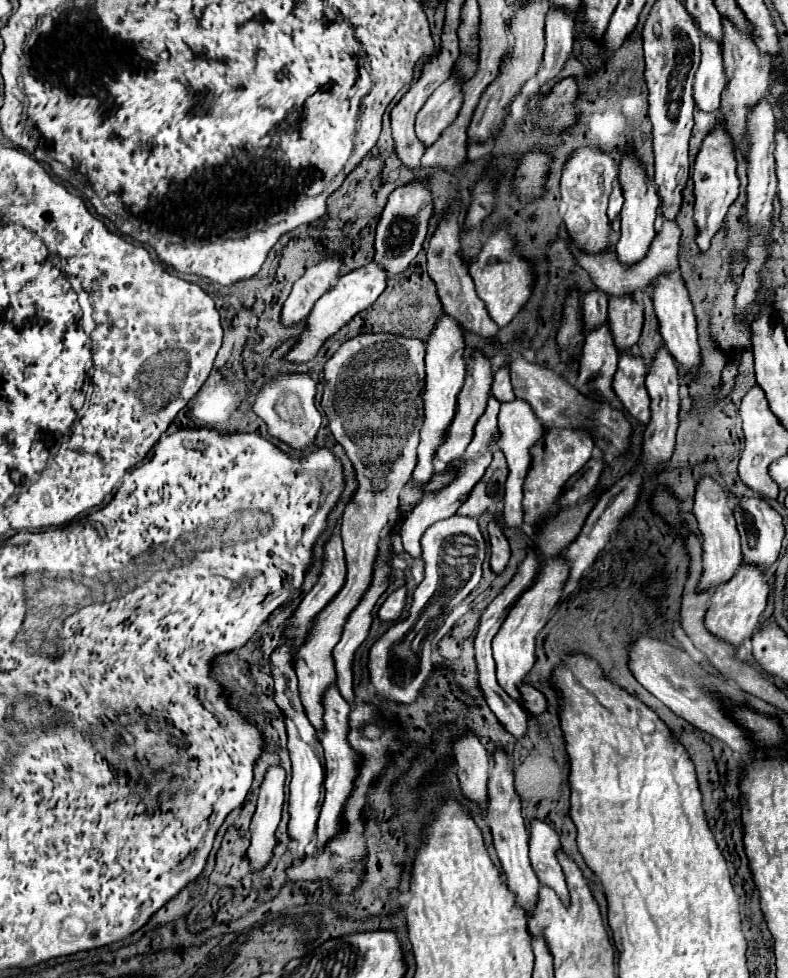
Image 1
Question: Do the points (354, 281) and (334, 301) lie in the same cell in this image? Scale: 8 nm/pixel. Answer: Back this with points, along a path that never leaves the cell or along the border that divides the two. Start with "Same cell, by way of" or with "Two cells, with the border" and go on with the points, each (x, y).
Same cell, by way of (345, 293)

